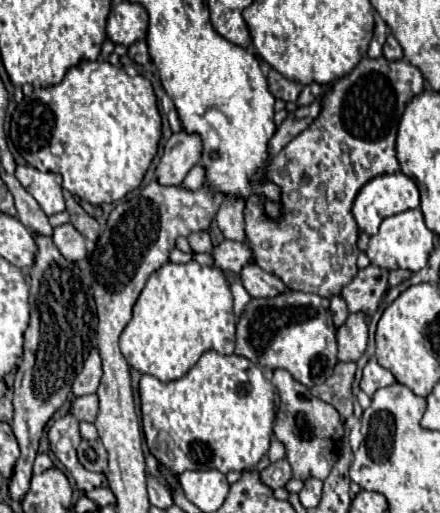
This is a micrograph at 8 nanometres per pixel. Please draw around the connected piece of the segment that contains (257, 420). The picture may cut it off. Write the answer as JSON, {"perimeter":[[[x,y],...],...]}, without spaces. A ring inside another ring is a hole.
{"perimeter":[[[209,350],[183,378],[173,382],[161,382],[151,374],[143,374],[139,382],[139,394],[147,448],[157,458],[157,462],[173,474],[211,468],[223,474],[231,470],[253,470],[269,450],[275,418],[275,390],[273,384],[263,376],[263,370],[243,356],[221,356]]]}

